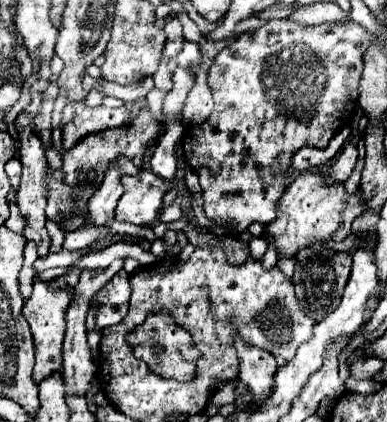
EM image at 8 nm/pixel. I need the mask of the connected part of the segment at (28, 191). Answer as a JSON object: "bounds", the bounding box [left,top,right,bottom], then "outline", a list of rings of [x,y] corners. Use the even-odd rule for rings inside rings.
{"bounds":[16,91,50,257],"outline":[[[30,91],[30,95],[32,95],[30,105],[16,119],[16,127],[18,127],[18,135],[20,135],[20,143],[22,143],[20,163],[22,163],[22,169],[24,169],[22,181],[20,181],[20,189],[18,189],[18,195],[16,195],[16,205],[20,207],[22,215],[26,215],[26,219],[28,219],[28,225],[24,229],[24,237],[38,245],[38,255],[40,257],[46,257],[48,255],[48,247],[50,247],[50,237],[48,237],[48,233],[44,229],[44,223],[46,223],[44,209],[46,209],[46,193],[48,193],[48,183],[46,183],[48,161],[46,161],[46,151],[42,147],[42,141],[38,139],[38,133],[32,131],[32,121],[40,113],[42,95],[34,93],[34,91]]]}

